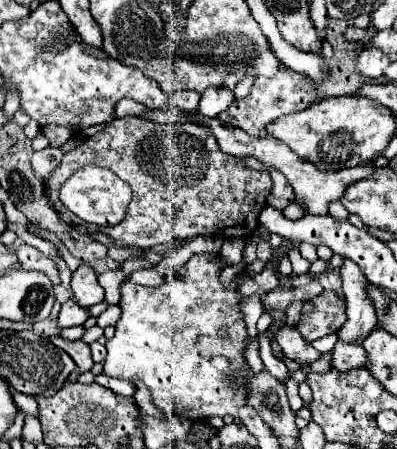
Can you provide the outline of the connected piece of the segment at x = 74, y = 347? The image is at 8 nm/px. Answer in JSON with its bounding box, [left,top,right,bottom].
[50,335,94,373]

